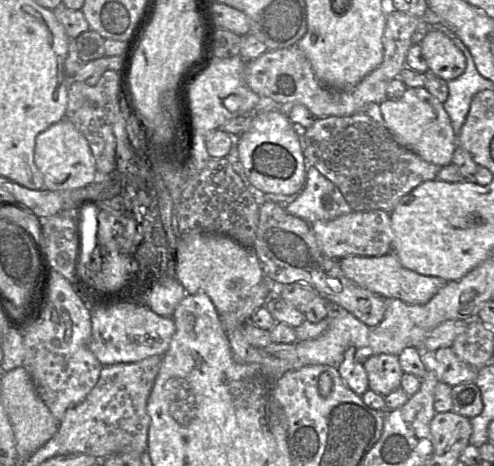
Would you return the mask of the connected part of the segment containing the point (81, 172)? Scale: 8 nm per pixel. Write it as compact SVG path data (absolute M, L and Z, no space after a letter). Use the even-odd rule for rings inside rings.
M65 118L37 136L34 161L44 178L43 189L74 190L93 183L96 178L95 161L87 139L72 122Z

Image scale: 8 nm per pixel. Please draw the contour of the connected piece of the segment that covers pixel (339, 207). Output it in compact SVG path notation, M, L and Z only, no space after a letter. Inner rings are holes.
M307 160L305 186L285 210L309 224L333 220L353 211L337 186Z

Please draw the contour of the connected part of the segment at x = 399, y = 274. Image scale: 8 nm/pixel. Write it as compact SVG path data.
M393 252L383 256L346 256L339 260L344 275L383 298L397 298L408 304L424 305L448 282L443 278L425 276L402 266Z

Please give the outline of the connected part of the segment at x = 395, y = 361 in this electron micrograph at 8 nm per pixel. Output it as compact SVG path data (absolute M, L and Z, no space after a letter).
M377 354L364 362L369 388L383 397L401 387L403 370L399 357L394 354Z

